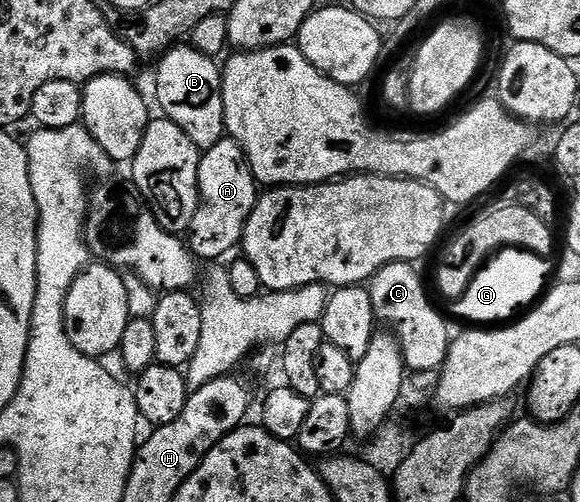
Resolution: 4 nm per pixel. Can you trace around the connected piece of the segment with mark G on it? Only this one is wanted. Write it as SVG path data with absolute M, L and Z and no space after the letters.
M501 244L489 251L491 258L485 258L485 262L477 266L475 274L469 275L469 280L463 288L465 292L457 306L457 312L465 319L475 320L471 322L478 322L483 326L510 321L520 310L534 305L548 287L547 279L551 276L553 262L553 252L535 252L533 256L523 256L521 246Z

